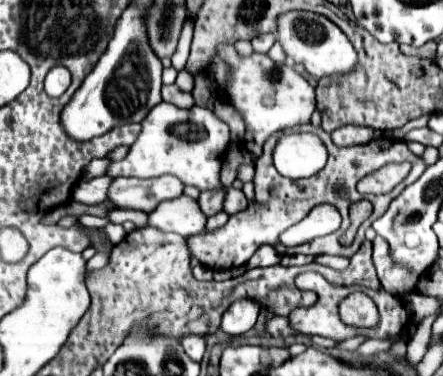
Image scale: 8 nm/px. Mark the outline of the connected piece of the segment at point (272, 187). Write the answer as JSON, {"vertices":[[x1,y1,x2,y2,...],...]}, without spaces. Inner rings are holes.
{"vertices":[[300,125,298,129,302,129,302,133,322,133,322,143,328,147,328,163,326,163,326,167,324,167,320,173,316,173,316,175,312,175,312,177,308,177,308,179,300,179,300,181,282,177,282,175,276,171,274,163,272,163,272,151,274,151,278,139,282,137,282,133,272,135,272,137,266,141,266,145,264,145,264,153,262,153,262,155,256,159,256,163,254,163,254,167,256,167,256,175,254,175,254,185,256,185,254,203,248,205,244,211,230,215,230,219,228,219,228,223,226,223,224,227,220,227,220,229,216,229,216,231,210,231,210,233,200,233,200,235,196,235,196,237,186,237,190,255,196,257,204,267,210,267,210,269,214,269,214,271,240,267,240,265,244,265,244,263,254,255,254,251,256,251,258,245,262,245,262,243,276,245,276,251,278,251,280,255,304,253,304,255,316,257,316,255,324,255,324,253,326,253,326,255,352,257,352,255,358,251,360,243,364,241,364,231,372,225,372,221,376,221,378,217,382,217,382,215,386,213,390,201,392,201,404,187,408,187,410,183,414,183,414,181,424,173,424,169,426,169,426,165,420,161,420,157,416,157,416,155,406,147,406,143,404,143,404,141,398,141,398,139,380,137,380,139,372,139,372,141,366,143,366,145,336,147,336,145,330,141,330,135,328,135,326,131,322,131,322,129,316,129,316,127,312,127,312,125],[404,161,410,161,410,163,412,163,412,171,408,173,408,177,406,177,404,181,400,181,400,183,398,183,390,193,386,193,386,195,378,195,378,197,376,197,376,195,368,195,368,201,374,205,374,213,370,215,368,221,362,223,362,227,360,227,360,231,358,231,358,235,356,235,356,239,354,239,352,245,348,245,348,247,346,247,346,245,340,245,340,237,342,237,342,233,344,233,344,231,348,229,348,225,350,225,350,219,348,219,348,207,350,207,350,203,364,199,364,195,360,195,360,193,356,191,356,183,358,183,362,177,366,177,366,175,378,171,380,167,384,167,384,165,388,165,388,163,404,163],[318,203,330,203,330,205,334,205,338,211,342,211,342,225,340,225,340,229,334,231,334,233,330,233,330,235,326,235,326,237,318,237,318,239,312,239,312,241,302,243,302,245,296,245,296,247,284,247,284,245,280,245,280,243,278,243,280,233,284,233,284,231,286,231,288,227,292,227,294,223,302,221,302,219,310,213,310,209,312,209,314,205,318,205]]}

